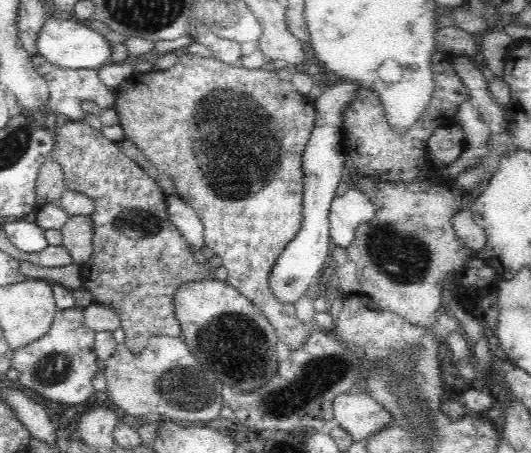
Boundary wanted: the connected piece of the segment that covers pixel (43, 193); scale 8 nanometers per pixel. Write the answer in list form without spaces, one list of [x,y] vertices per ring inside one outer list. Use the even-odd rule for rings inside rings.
[[[47,159],[39,168],[36,179],[36,205],[56,203],[66,190],[64,173],[61,166],[53,159]]]

